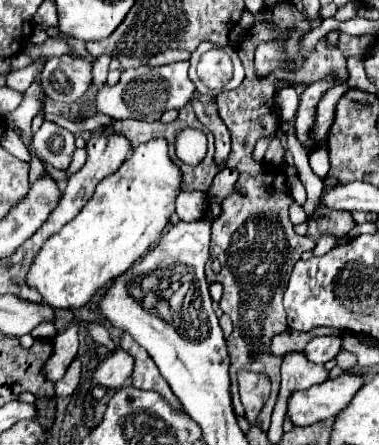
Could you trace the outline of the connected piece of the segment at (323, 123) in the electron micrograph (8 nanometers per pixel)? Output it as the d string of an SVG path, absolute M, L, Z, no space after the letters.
M340 84L340 86L330 88L330 90L322 96L320 108L318 108L318 114L316 114L316 140L318 140L318 144L324 142L324 138L328 136L330 126L332 126L332 122L334 122L334 114L336 114L336 104L338 104L338 100L344 96L344 92L346 92L348 88L350 88L348 84Z

